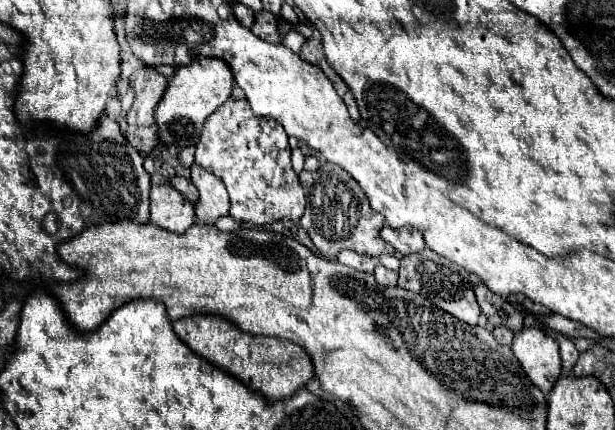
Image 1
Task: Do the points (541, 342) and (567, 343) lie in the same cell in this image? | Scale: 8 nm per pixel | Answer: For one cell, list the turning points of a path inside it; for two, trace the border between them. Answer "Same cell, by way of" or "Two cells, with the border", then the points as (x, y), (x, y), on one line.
Two cells, with the border (556, 340), (558, 341), (558, 345), (560, 348), (562, 369), (564, 372)

